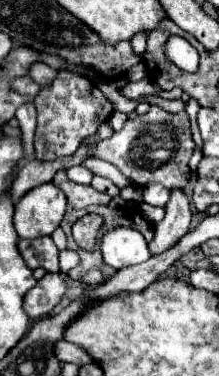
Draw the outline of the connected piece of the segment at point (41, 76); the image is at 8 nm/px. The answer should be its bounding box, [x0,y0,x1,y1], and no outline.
[30,63,56,87]

